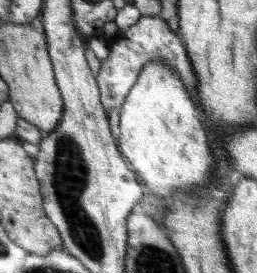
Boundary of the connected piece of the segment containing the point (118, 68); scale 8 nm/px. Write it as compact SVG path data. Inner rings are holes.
M140 16L140 19L129 27L129 30L118 34L118 38L109 41L109 56L100 61L100 68L97 69L99 88L102 89L103 105L108 109L121 108L125 104L126 96L138 82L138 76L145 68L145 64L159 61L175 69L182 77L183 84L186 85L187 92L194 101L194 107L199 113L205 112L196 100L198 95L199 80L195 75L195 69L191 63L188 51L183 40L161 16Z

